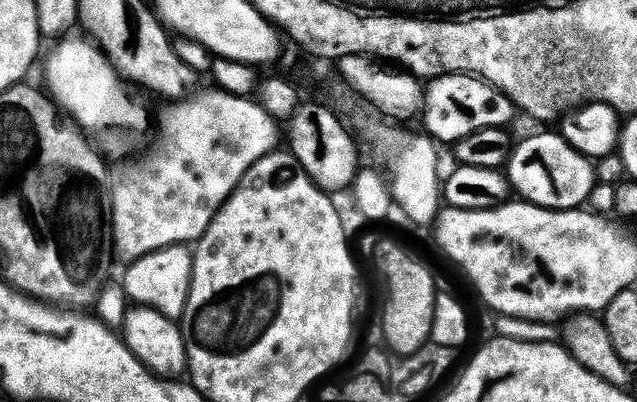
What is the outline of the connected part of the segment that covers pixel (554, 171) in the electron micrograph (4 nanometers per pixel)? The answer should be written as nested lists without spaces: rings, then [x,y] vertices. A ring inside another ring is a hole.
[[[557,131],[542,132],[513,145],[508,165],[511,189],[523,201],[537,208],[553,208],[555,212],[578,210],[596,189],[596,168],[587,157],[573,148]]]

